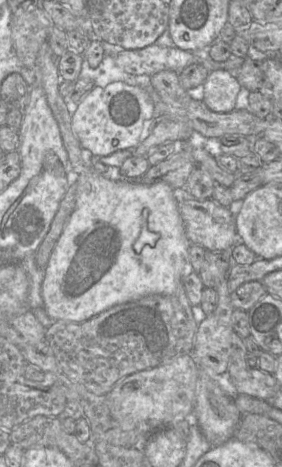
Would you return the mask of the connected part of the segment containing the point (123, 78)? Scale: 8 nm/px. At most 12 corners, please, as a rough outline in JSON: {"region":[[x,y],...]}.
{"region":[[104,55],[97,68],[83,57],[79,78],[95,86],[113,82],[153,89],[149,75],[132,75]]}

